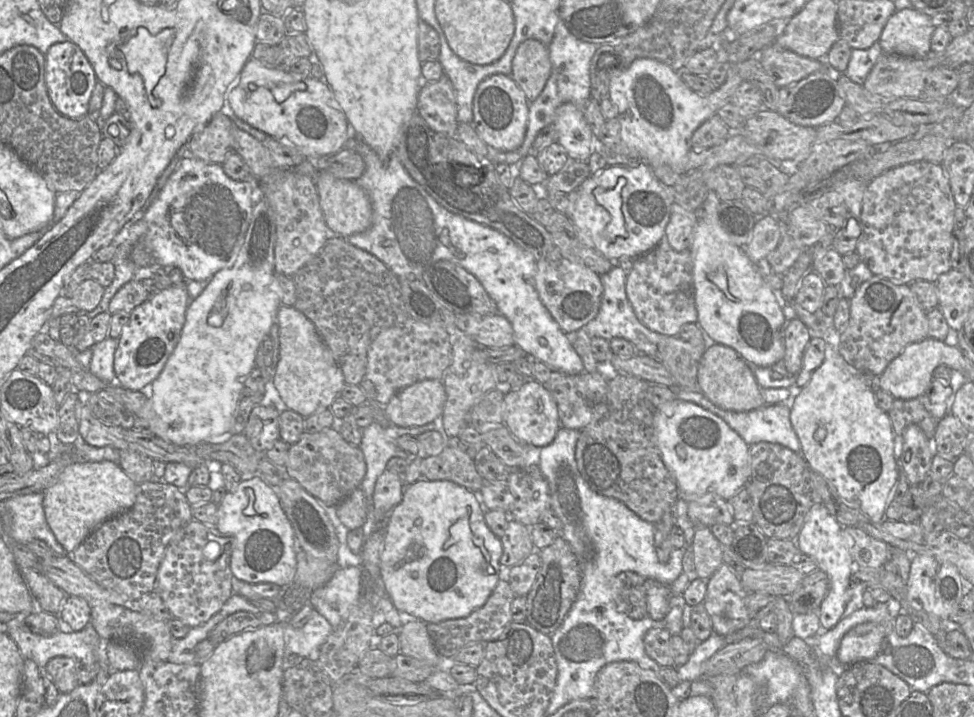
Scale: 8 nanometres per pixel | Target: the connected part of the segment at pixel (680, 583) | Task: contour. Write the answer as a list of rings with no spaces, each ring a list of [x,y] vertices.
[[[684,572],[671,585],[646,579],[648,617],[655,621],[663,621],[670,610],[672,596],[683,595],[690,582]]]

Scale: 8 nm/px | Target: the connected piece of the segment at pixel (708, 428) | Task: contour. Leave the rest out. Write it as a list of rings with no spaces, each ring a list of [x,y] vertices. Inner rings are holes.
[[[676,399],[656,408],[653,436],[663,462],[686,502],[706,494],[731,499],[743,489],[750,476],[750,446],[717,415],[701,406]]]

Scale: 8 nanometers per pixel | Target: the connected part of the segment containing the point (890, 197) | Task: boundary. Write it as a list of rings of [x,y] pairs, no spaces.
[[[918,161],[892,168],[867,183],[861,213],[862,233],[857,243],[856,252],[859,254],[862,262],[864,262],[871,270],[873,275],[886,278],[894,284],[910,285],[917,280],[936,282],[940,275],[947,273],[952,269],[950,253],[953,248],[953,230],[956,207],[957,205],[954,201],[949,180],[942,165],[926,161]]]

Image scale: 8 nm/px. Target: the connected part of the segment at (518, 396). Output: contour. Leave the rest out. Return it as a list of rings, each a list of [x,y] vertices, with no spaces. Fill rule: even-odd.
[[[532,377],[527,378],[519,389],[505,393],[503,424],[517,441],[540,449],[553,441],[561,427],[554,398],[543,384]]]

